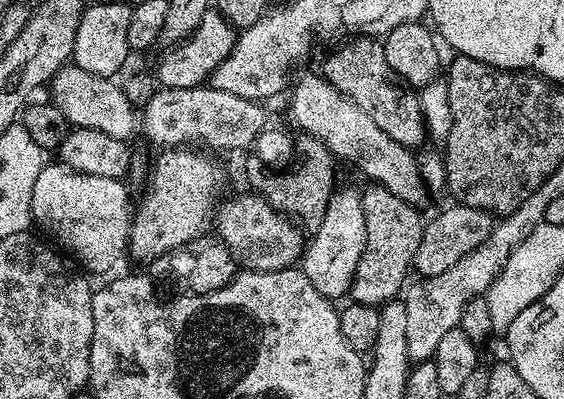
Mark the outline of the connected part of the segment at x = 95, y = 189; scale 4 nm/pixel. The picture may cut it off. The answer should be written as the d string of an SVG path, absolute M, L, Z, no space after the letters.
M47 163L40 179L36 179L36 187L32 187L33 224L47 229L83 265L83 270L109 274L118 256L127 252L130 239L132 203L126 195L127 186L122 184L119 179L77 173L61 163Z

